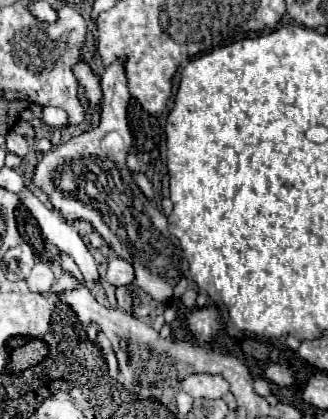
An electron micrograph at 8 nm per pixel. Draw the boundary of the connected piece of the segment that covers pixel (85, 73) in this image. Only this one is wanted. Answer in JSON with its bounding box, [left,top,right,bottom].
[73,60,103,110]

